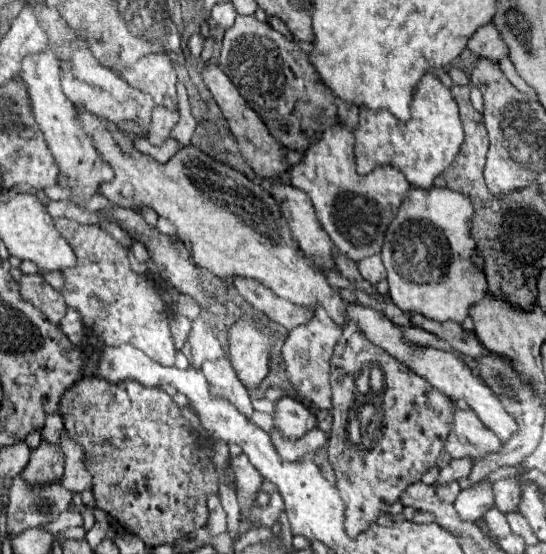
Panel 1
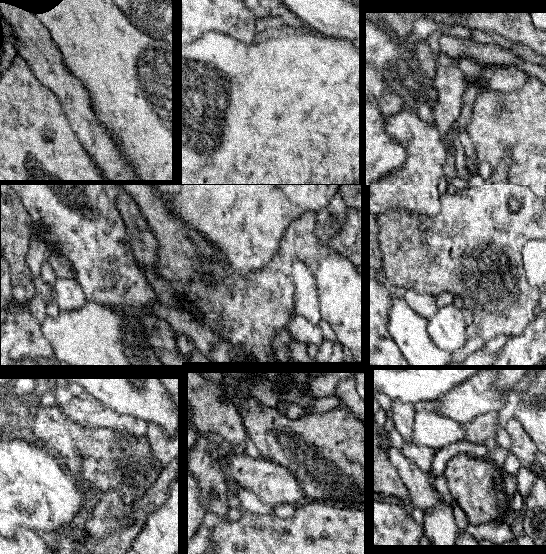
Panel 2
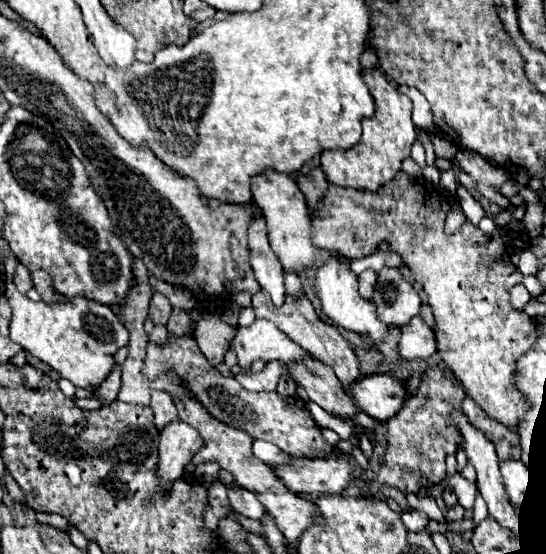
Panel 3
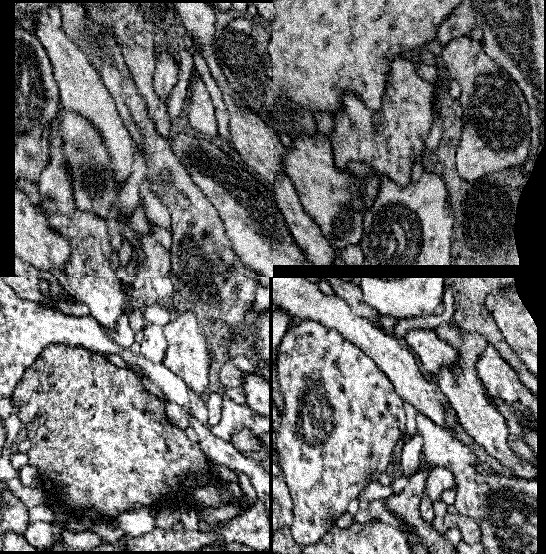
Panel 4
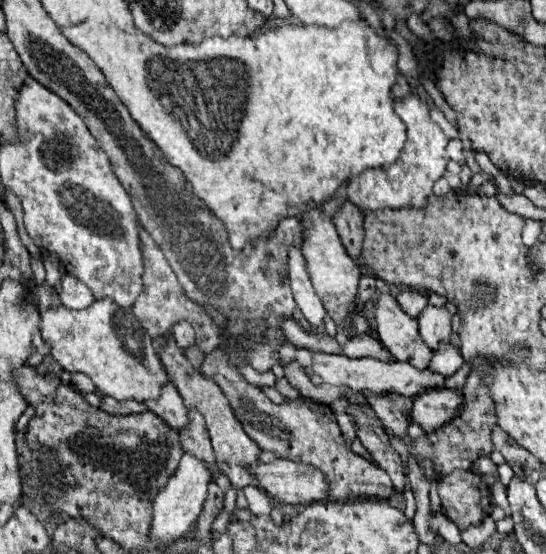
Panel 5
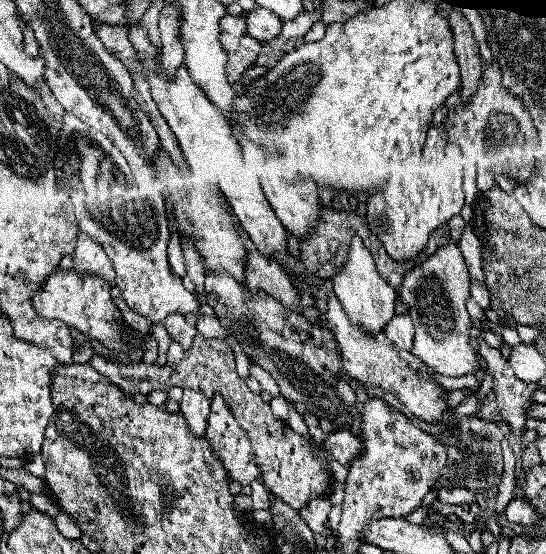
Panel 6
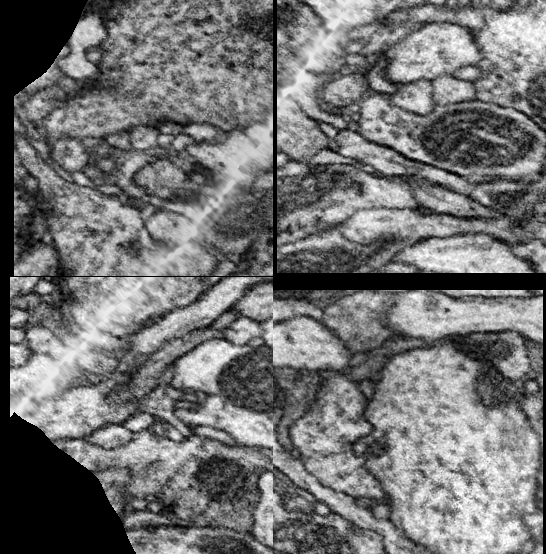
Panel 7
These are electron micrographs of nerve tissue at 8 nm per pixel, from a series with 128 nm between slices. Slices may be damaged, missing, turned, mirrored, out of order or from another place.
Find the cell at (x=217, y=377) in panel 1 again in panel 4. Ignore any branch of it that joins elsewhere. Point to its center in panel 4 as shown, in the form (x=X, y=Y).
(x=198, y=406)

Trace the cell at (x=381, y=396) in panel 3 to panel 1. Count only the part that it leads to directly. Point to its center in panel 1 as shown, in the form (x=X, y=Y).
(x=293, y=418)

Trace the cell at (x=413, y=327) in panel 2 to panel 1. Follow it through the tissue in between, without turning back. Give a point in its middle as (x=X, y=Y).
(x=355, y=211)

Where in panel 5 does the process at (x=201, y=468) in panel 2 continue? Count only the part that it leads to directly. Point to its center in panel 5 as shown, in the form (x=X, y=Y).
(x=195, y=440)

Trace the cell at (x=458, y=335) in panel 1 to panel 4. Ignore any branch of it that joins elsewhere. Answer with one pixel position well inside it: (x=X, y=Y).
(x=434, y=354)

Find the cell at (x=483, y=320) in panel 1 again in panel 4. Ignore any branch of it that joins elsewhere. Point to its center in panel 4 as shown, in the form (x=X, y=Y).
(x=466, y=394)

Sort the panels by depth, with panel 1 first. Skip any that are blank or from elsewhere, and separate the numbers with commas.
1, 4, 7, 6, 3, 5, 2

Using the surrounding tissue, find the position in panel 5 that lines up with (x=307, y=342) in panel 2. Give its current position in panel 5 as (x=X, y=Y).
(x=311, y=350)

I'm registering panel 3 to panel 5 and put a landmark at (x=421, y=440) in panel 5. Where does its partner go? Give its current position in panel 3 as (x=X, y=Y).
(x=400, y=430)

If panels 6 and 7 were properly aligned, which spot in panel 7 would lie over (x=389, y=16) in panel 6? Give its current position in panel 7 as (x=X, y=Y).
(x=514, y=495)

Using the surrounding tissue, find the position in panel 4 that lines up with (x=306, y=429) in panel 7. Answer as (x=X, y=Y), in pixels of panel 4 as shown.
(x=394, y=168)

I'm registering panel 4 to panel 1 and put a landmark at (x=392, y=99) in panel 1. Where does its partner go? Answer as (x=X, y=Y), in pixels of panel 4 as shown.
(x=357, y=83)

